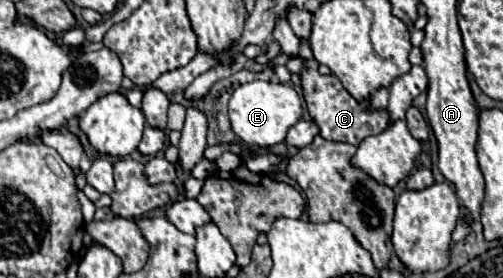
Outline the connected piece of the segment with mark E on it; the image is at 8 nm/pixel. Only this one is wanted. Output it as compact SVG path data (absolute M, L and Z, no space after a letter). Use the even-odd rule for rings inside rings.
M253 80L249 84L241 84L231 100L229 100L229 120L231 128L247 144L257 144L257 146L275 146L285 140L285 134L299 118L303 116L301 108L301 98L289 84L275 84L275 82L263 82L263 80Z

